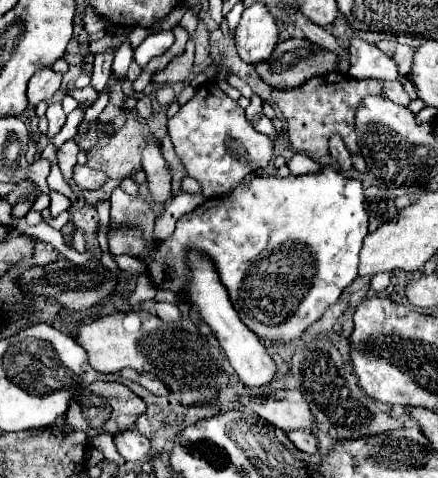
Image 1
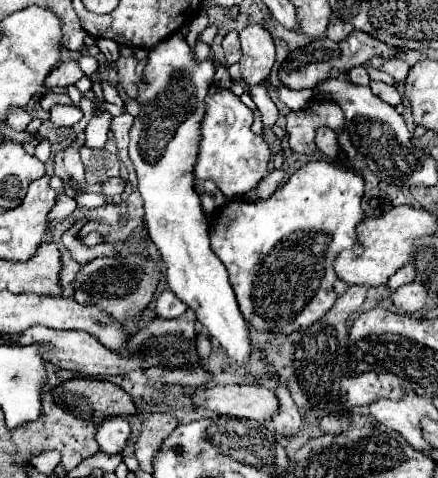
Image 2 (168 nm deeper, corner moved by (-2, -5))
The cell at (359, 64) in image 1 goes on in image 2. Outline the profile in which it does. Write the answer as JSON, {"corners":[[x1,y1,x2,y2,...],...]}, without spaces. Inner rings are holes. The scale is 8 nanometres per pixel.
{"corners":[[357,66,353,70,349,70,349,80,353,84,359,84,359,86,367,86,369,84,369,74,365,70,365,66]]}

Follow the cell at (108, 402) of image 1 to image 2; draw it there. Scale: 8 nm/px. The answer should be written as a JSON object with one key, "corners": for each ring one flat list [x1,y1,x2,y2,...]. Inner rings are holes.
{"corners":[[77,378,55,386,53,396,59,406,67,408,81,420,91,420,95,426,99,426,103,418,137,412,131,396,111,382]]}

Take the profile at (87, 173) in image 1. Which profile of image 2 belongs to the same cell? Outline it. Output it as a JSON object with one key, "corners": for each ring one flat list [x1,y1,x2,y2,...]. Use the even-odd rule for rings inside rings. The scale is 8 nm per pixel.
{"corners":[[109,178,101,184,101,190,105,196,115,196,115,194,121,194,125,188,125,182,121,178]]}

